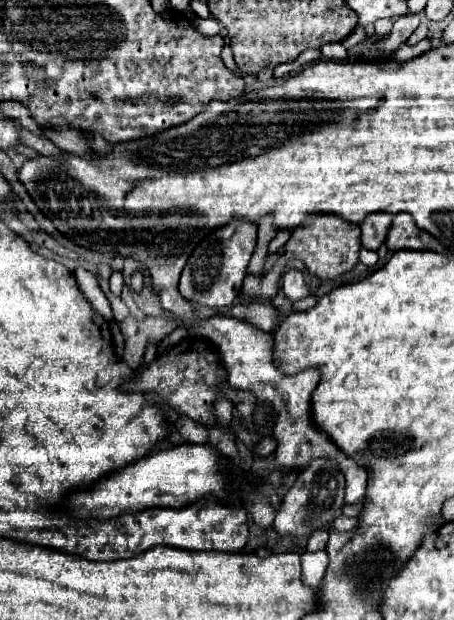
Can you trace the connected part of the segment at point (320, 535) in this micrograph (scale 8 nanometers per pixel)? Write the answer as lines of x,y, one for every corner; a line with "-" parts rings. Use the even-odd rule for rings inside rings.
318,530
308,537
306,552
316,552
323,550
329,539
329,533
326,530
-
326,537
326,541
325,541

